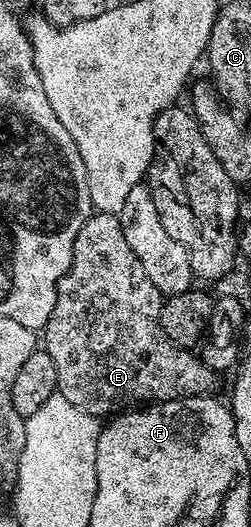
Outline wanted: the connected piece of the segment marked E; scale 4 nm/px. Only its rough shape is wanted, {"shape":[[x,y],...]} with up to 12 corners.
{"shape":[[91,212],[44,348],[99,419],[204,397],[219,374],[158,322],[164,295]]}

